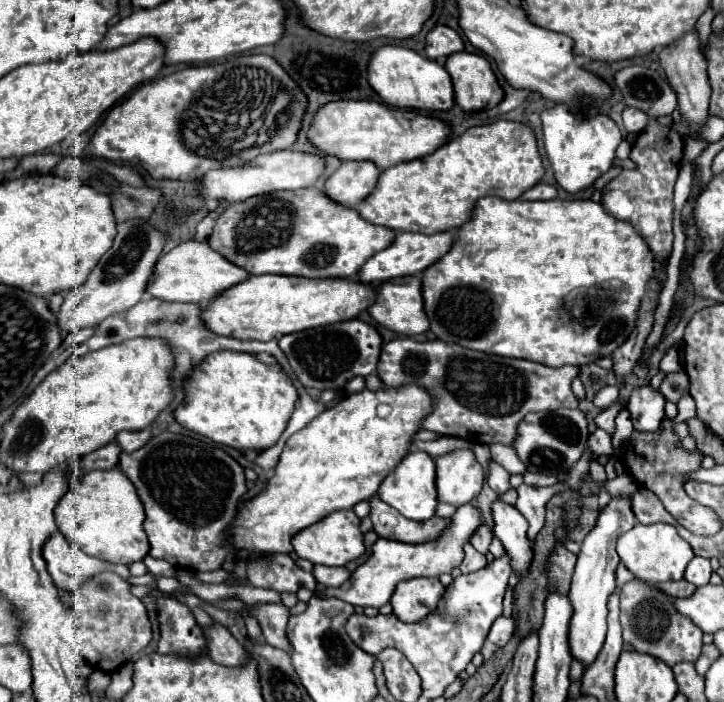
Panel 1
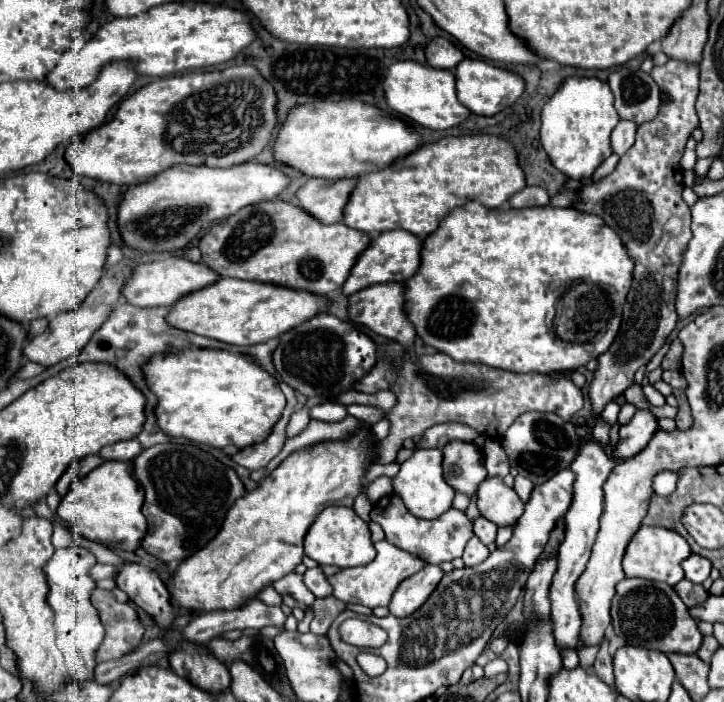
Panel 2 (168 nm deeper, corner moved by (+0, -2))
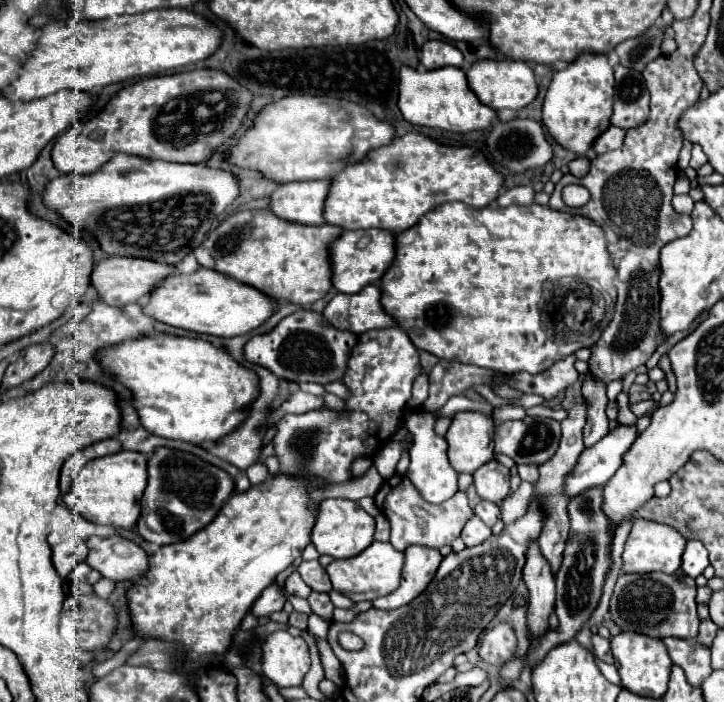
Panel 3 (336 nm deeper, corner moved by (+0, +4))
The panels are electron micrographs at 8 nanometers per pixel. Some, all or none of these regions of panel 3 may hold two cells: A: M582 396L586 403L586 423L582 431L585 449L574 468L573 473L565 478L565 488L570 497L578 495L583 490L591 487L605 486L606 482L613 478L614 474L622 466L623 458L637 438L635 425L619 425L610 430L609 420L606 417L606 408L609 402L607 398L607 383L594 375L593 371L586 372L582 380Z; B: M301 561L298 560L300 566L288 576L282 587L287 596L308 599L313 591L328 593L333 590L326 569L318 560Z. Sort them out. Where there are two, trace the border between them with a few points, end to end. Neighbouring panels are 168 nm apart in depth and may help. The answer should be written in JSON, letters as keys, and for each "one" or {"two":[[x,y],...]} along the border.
{"A":{"two":[[610,430],[599,441],[585,448]]},"B":{"two":[[297,570],[301,579],[312,591]]}}

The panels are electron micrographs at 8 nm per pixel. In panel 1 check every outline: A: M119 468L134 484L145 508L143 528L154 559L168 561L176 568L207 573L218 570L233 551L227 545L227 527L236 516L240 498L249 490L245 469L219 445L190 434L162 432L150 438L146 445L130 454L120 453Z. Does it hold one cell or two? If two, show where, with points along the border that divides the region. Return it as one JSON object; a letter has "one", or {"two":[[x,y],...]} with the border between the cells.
{"A":"one"}

